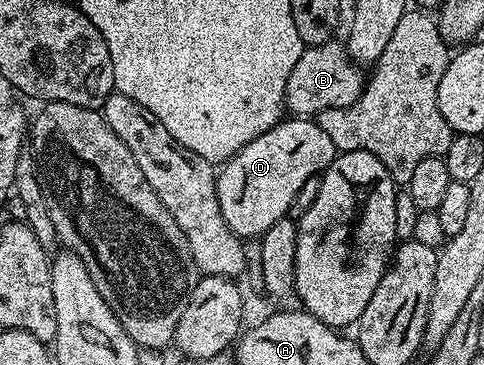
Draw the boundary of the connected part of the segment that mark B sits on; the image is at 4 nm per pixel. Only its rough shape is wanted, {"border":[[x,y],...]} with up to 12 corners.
{"border":[[342,42],[307,47],[285,85],[295,117],[353,105],[365,86]]}

